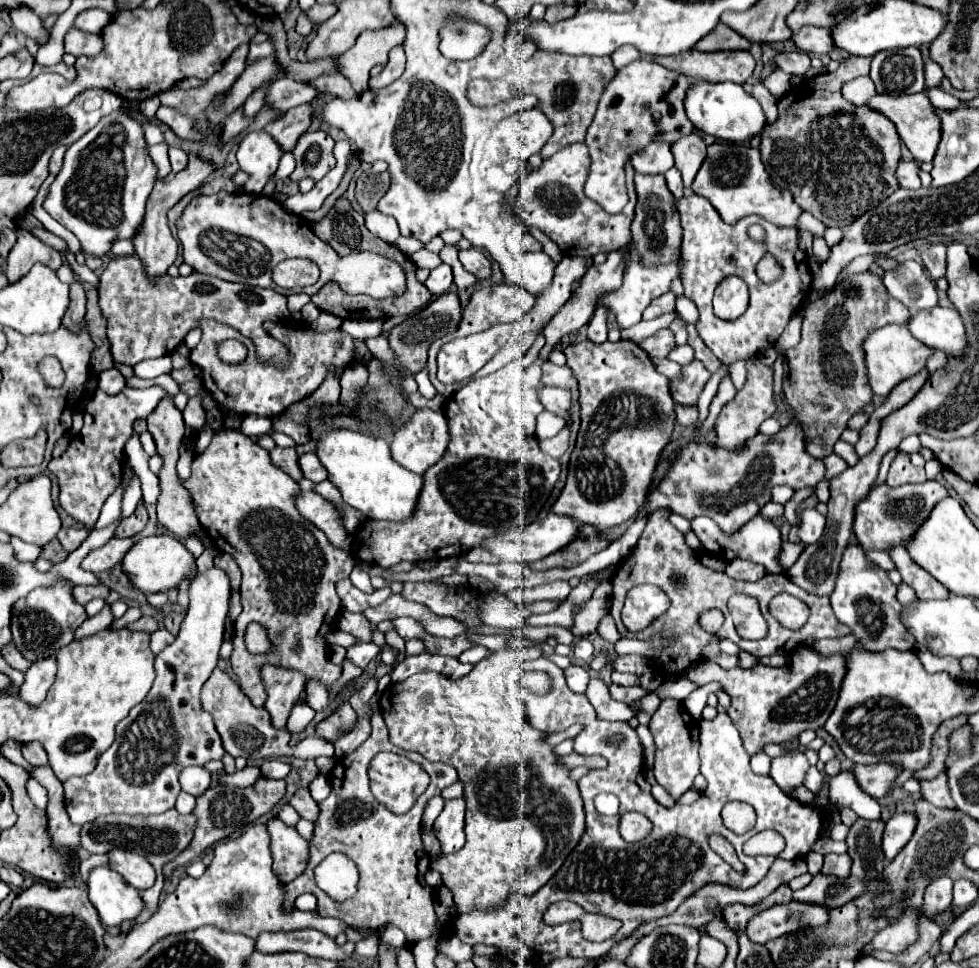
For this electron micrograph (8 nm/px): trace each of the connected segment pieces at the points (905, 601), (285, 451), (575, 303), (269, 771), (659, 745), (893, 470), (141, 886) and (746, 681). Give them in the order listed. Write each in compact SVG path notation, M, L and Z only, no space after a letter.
M902 584L902 586L898 586L898 602L902 604L902 606L912 606L912 604L916 604L916 594L914 594L914 590L912 588L908 588L908 584Z
M276 446L276 448L270 452L270 456L272 456L272 462L274 462L280 470L284 470L288 476L292 476L296 482L304 478L302 470L300 470L300 466L298 466L296 448L278 448L278 446Z
M614 250L612 254L608 254L608 260L606 260L604 264L600 264L600 266L594 264L594 266L586 272L586 276L582 276L582 280L580 280L576 292L574 292L574 294L568 298L568 302L552 316L552 320L550 320L550 322L546 324L546 328L544 328L546 344L544 344L544 348L540 350L540 356L542 356L542 358L548 358L550 350L552 350L554 344L558 342L558 338L562 338L564 334L568 334L568 332L572 332L572 330L578 330L578 328L582 328L582 326L586 326L586 324L590 322L590 318L592 318L592 314L594 314L594 310L596 310L600 298L602 298L604 294L608 294L608 292L612 292L612 290L616 290L616 288L622 286L622 274L624 274L622 256L620 256L620 250Z
M272 758L272 760L264 760L260 764L260 770L266 778L286 778L290 772L290 764L286 764L278 758Z
M666 698L652 714L650 732L656 742L656 762L652 768L654 778L674 800L678 800L692 786L694 778L700 774L700 760L698 760L700 724L688 714L688 710L680 700Z
M898 454L890 466L886 484L888 486L902 486L902 484L910 484L910 482L924 482L926 480L926 472L922 466L914 466L908 456Z
M112 850L108 858L110 858L110 868L122 874L130 886L138 890L148 890L154 886L156 872L150 866L150 862L144 862L144 858L128 854L126 850Z
M802 646L792 654L790 664L782 668L758 664L750 670L724 670L720 664L703 658L696 670L688 670L684 676L698 686L711 682L722 684L722 688L732 696L728 716L738 728L746 752L752 756L760 752L764 744L782 744L802 730L816 730L818 726L824 726L836 706L838 692L846 676L846 658L842 654L820 656Z

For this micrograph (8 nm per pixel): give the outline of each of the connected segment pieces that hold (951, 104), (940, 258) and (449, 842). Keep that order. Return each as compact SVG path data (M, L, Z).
M928 88L928 98L940 110L956 110L956 108L960 108L960 100L946 94L946 92L942 92L940 88Z
M932 244L922 252L922 262L932 280L938 280L946 272L946 244Z
M450 800L434 822L434 834L442 844L442 852L450 854L464 846L464 800Z

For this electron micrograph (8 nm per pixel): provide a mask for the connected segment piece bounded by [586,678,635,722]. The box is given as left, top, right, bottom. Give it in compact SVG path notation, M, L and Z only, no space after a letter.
M598 678L590 680L586 696L588 696L597 716L602 720L628 722L635 715L630 706L612 699L608 687Z

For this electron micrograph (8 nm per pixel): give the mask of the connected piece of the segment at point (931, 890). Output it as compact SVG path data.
M936 878L932 886L928 886L924 894L924 916L934 918L942 914L952 904L952 880L950 878Z

